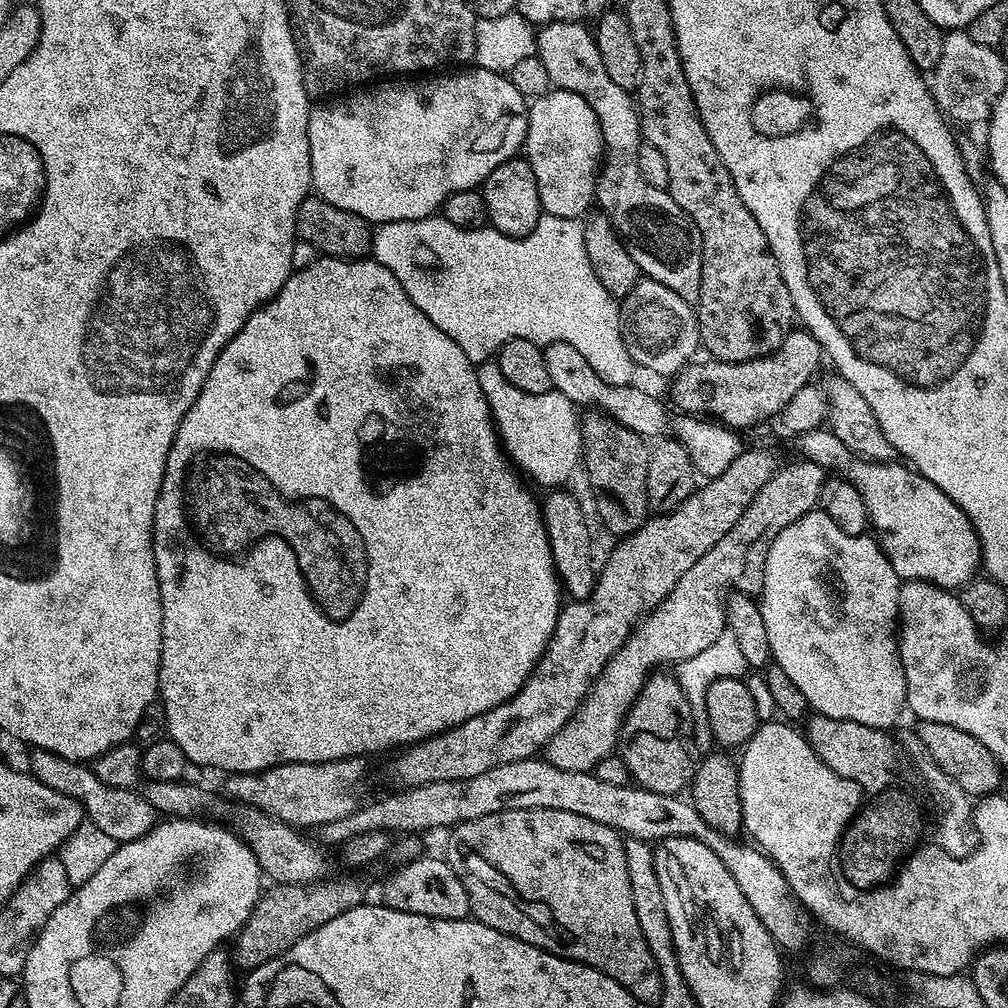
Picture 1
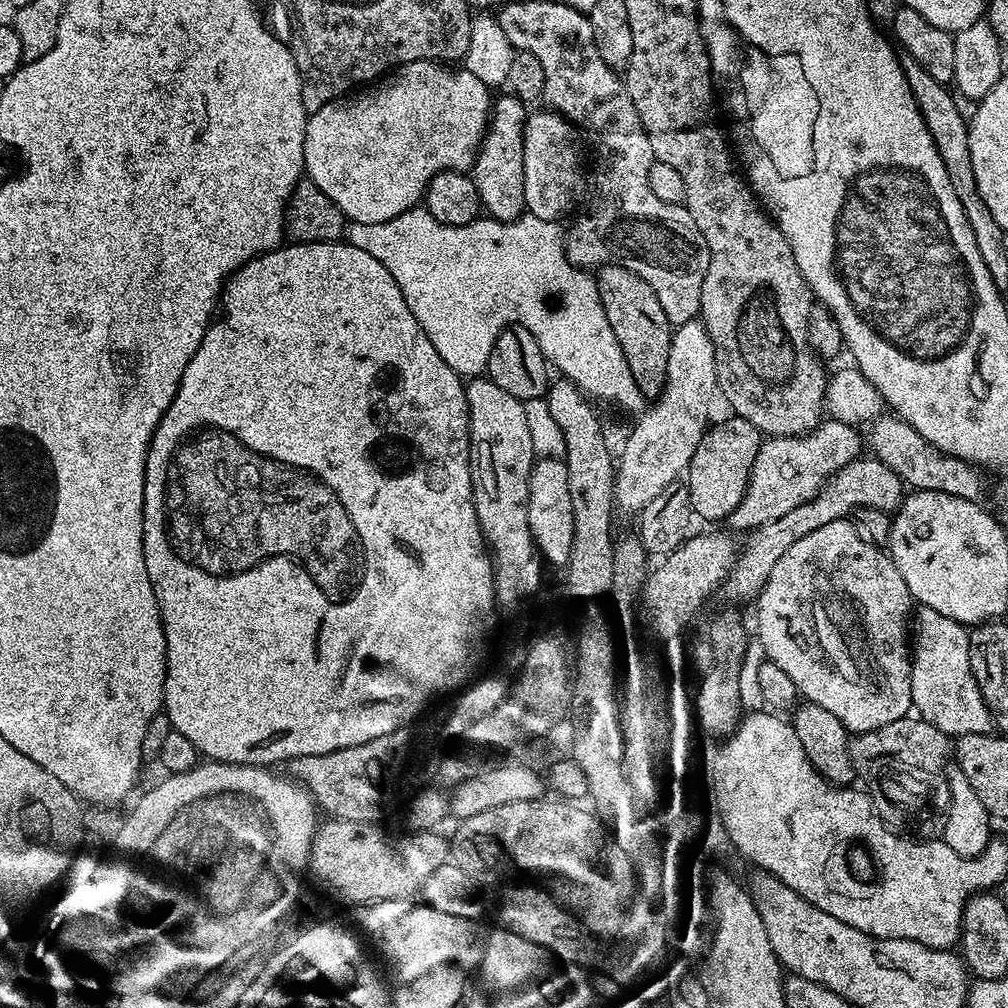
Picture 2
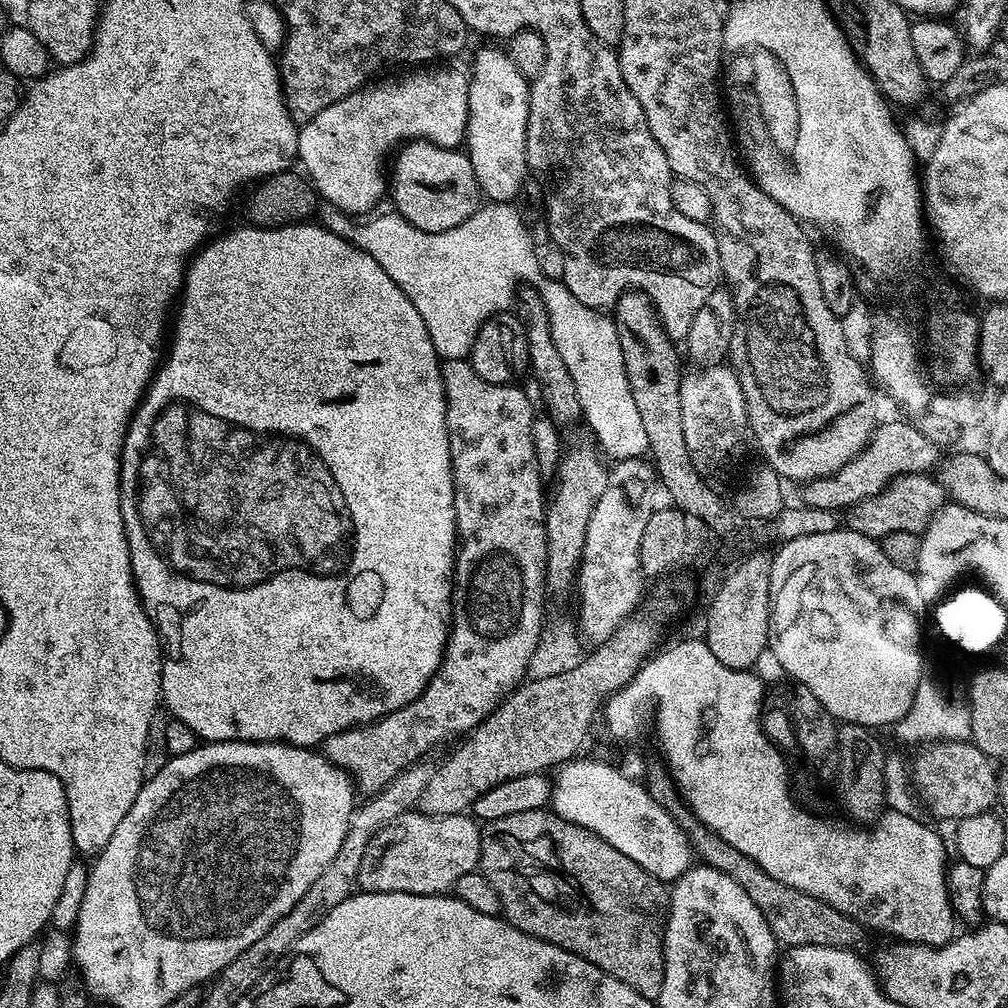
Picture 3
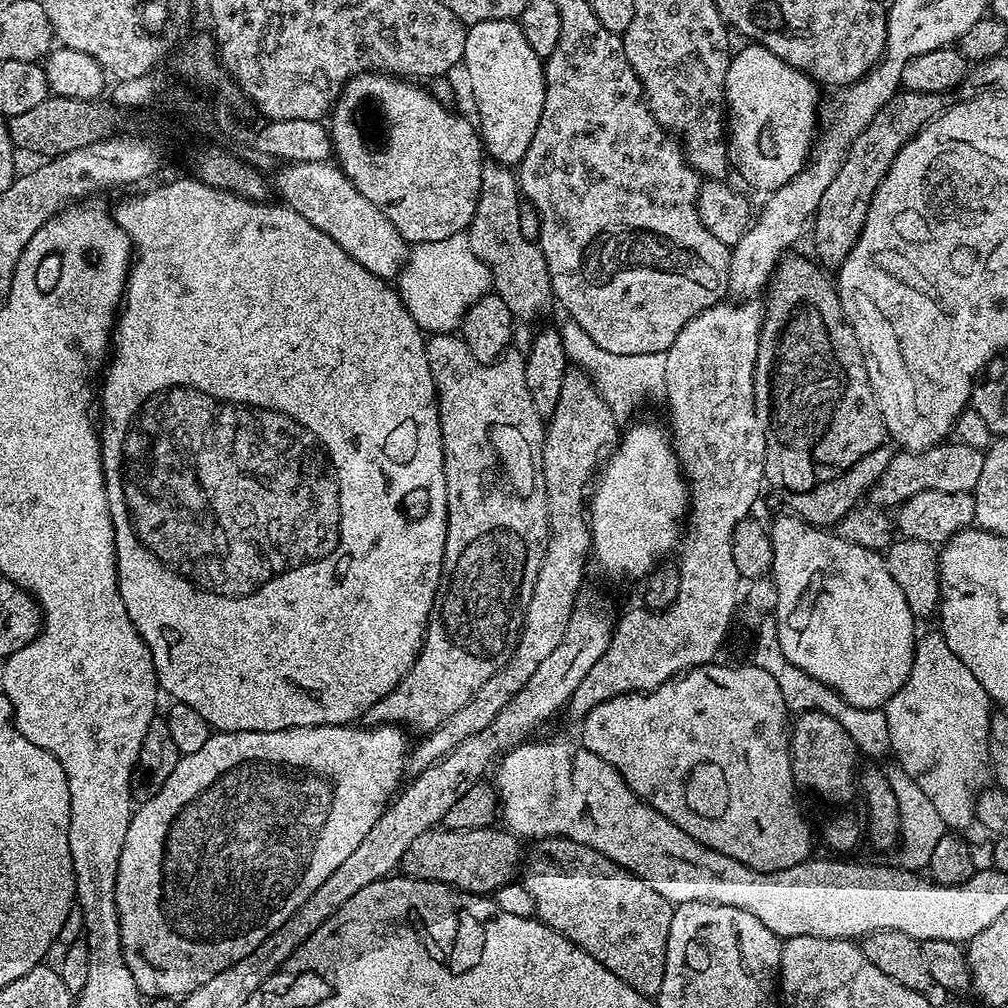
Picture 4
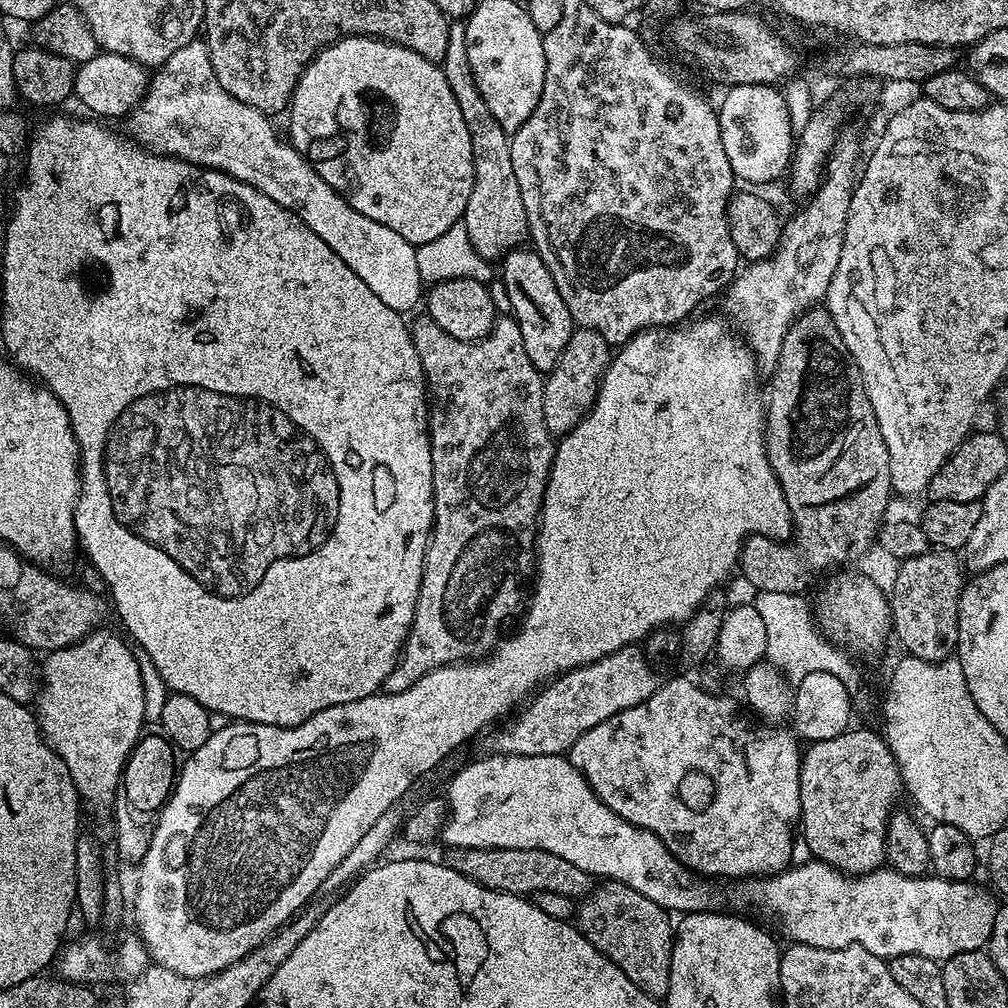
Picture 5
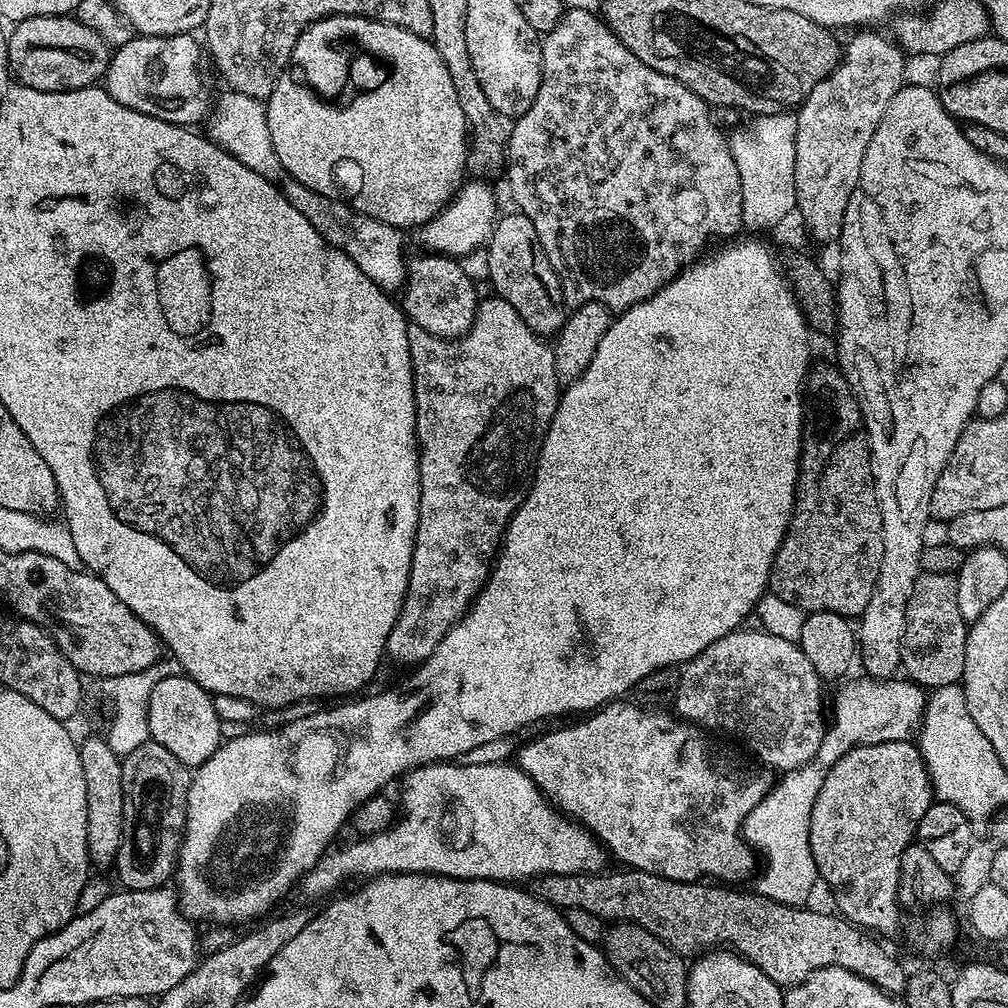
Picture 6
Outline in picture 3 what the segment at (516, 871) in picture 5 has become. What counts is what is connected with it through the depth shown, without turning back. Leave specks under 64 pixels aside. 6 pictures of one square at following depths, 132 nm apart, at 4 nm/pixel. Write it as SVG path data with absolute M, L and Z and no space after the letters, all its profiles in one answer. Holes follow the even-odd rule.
M413 810L395 816L382 830L374 834L360 863L356 879L361 892L397 892L398 894L422 894L438 896L455 889L458 878L477 871L480 867L481 825L471 815L428 816L425 812Z

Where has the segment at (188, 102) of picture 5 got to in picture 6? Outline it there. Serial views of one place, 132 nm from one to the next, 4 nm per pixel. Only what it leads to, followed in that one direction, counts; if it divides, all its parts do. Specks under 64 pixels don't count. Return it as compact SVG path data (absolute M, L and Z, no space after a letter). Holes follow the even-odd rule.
M224 90L220 96L220 105L211 109L207 117L206 135L222 150L226 150L242 166L250 166L254 174L262 174L267 180L279 181L282 169L278 154L274 152L274 142L270 140L270 126L268 125L268 110L265 101L255 100L241 92ZM288 178L285 181L285 184L282 184L284 197L291 202L294 210L302 213L306 222L310 222L310 226L314 226L314 230L318 230L318 234L322 234L322 238L326 238L326 242L330 246L346 253L358 266L358 270L362 270L362 274L366 274L366 278L373 280L385 292L392 294L395 293L395 288L396 291L403 289L406 279L406 256L403 256L404 240L400 237L403 236L401 229L390 226L386 222L378 222L361 212L356 212L348 203L339 198L331 200L327 196L319 196L314 190L302 186L297 180Z

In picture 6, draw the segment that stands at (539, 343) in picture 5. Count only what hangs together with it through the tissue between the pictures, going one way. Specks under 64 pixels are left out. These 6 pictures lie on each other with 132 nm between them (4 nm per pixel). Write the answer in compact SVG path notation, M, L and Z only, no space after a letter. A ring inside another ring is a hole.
M512 210L509 216L501 215L486 241L486 251L488 280L496 287L493 288L495 295L510 302L530 330L545 338L555 337L566 319L566 305L560 279L538 242L534 222L518 210Z

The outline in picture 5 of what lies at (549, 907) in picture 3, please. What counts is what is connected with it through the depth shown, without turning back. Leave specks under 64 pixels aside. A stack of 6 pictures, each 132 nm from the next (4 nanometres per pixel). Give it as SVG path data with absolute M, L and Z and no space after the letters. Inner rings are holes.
M604 882L579 905L574 917L581 934L610 962L614 962L647 996L663 998L670 986L672 965L672 941L674 928L668 919L669 913L659 908L650 898L630 890L630 886Z

